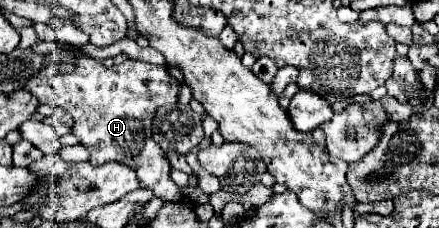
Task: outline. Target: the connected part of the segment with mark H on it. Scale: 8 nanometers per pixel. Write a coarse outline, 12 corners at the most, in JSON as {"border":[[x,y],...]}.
{"border":[[92,57],[26,89],[74,117],[92,165],[126,163],[182,203],[152,139],[182,83],[166,65]]}

